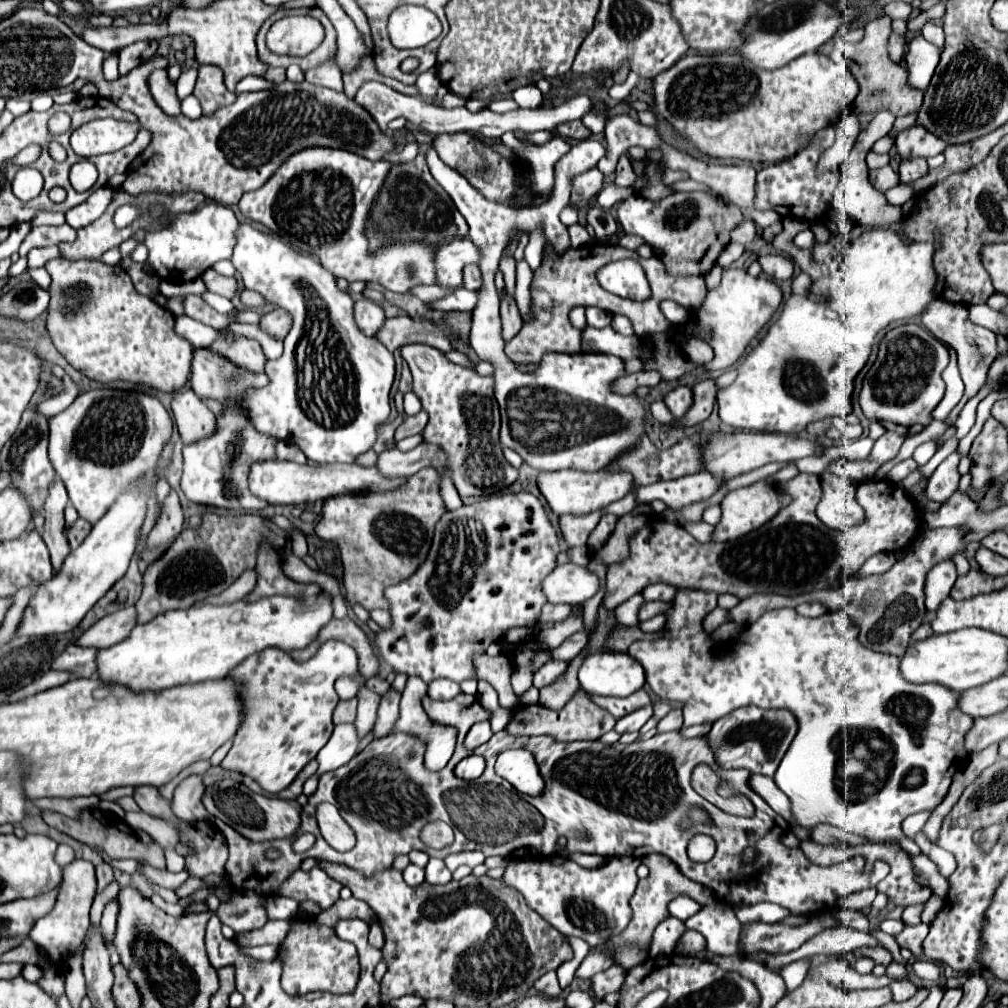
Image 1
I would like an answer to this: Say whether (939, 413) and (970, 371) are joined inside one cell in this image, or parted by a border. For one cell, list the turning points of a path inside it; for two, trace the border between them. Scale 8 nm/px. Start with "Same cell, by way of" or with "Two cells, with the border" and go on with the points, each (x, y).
Two cells, with the border (946, 344), (957, 352), (958, 368), (964, 383), (963, 398), (949, 413), (947, 420)

